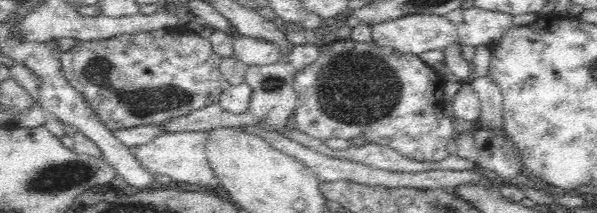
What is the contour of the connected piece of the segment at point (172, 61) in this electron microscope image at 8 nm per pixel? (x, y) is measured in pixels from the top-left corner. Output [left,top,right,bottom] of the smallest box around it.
[60,30,229,130]

